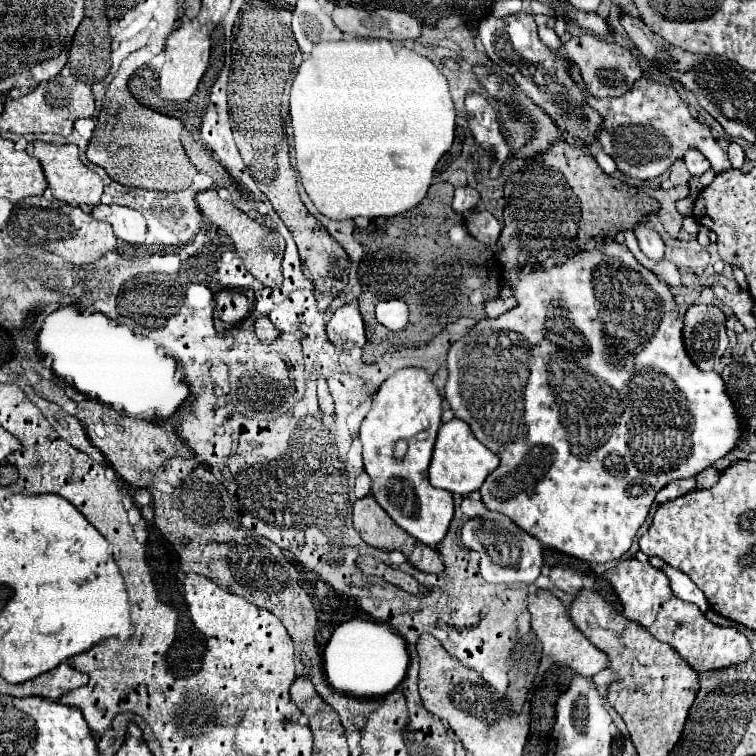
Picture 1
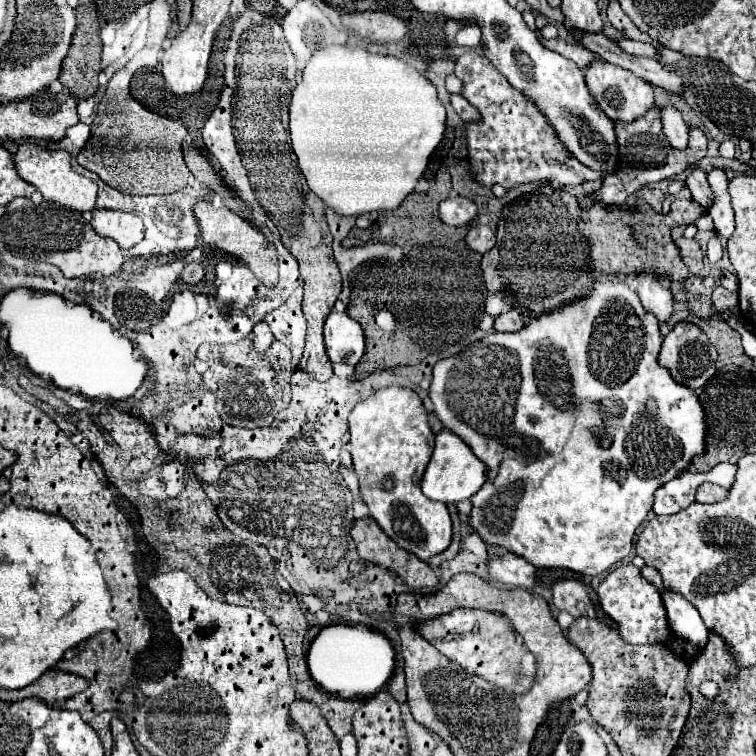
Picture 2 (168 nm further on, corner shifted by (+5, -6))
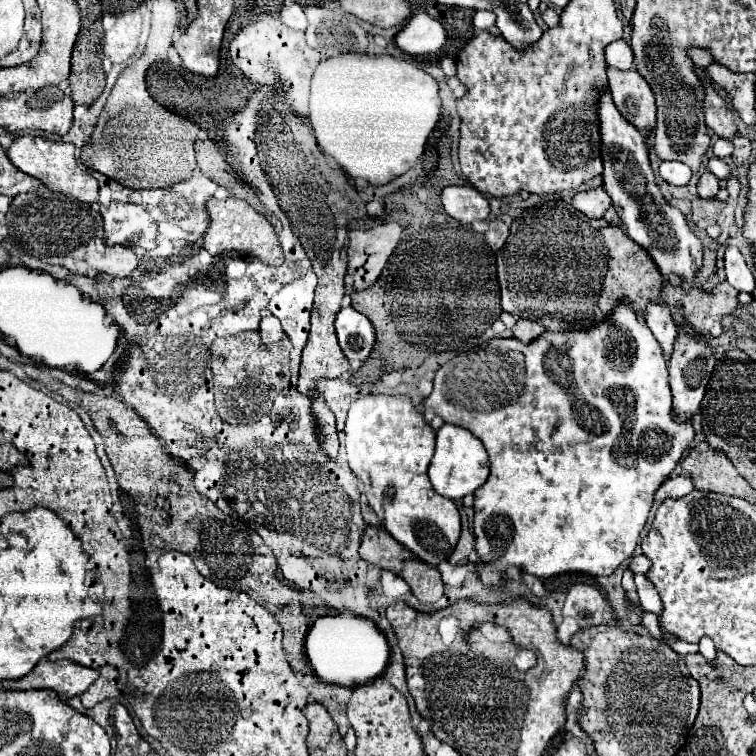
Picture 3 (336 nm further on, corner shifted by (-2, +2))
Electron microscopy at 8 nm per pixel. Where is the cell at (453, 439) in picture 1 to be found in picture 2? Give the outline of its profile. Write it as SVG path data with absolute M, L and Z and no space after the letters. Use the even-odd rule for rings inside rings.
M441 430L435 436L433 456L423 474L421 488L427 498L451 504L451 502L461 502L461 500L471 498L485 484L485 476L487 476L485 462L481 462L457 434L449 430Z

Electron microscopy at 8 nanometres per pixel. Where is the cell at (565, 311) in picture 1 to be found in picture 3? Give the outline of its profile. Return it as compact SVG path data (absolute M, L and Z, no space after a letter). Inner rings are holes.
M622 302L622 306L618 306L618 310L614 310L614 318L610 318L610 322L602 322L600 326L594 326L590 330L564 330L564 332L546 332L542 334L542 338L538 338L538 342L532 342L530 346L524 346L522 342L518 342L516 338L494 338L486 344L482 344L480 348L476 348L474 352L468 352L468 354L460 354L456 358L452 358L450 362L446 362L434 376L434 390L428 398L424 398L424 408L432 408L438 416L442 416L444 422L448 424L458 424L466 430L470 430L486 448L488 452L488 462L490 462L490 474L488 474L488 480L484 482L482 488L478 488L474 492L474 536L476 536L476 562L480 564L478 568L478 580L484 584L484 588L488 590L500 590L504 586L504 576L506 576L506 570L508 566L514 566L526 574L532 574L536 578L552 578L552 576L558 576L558 574L566 574L566 572L584 572L584 574L590 574L590 576L610 576L624 560L628 560L638 544L638 536L646 524L646 518L650 514L650 508L652 508L652 502L654 502L654 492L660 488L660 484L670 476L670 472L676 468L676 464L680 462L682 454L688 450L688 444L694 440L694 428L690 422L686 422L686 426L678 426L672 422L670 418L670 406L672 406L672 392L670 392L670 384L668 384L668 374L666 374L666 364L664 364L664 358L662 358L662 350L658 346L658 340L650 334L650 328L646 326L646 322L638 322L638 316L634 314L634 310L630 310L630 306L626 306L626 302ZM580 398L590 404L590 406L580 406Z

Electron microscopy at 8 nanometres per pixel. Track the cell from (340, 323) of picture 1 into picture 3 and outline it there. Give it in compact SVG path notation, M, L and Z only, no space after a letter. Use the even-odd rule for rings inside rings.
M352 306L342 308L336 316L336 334L348 360L366 360L374 346L374 328L370 320Z

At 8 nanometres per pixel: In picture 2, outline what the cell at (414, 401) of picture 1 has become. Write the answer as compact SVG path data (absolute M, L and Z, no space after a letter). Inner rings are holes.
M387 386L377 390L373 396L361 400L349 416L349 434L351 434L349 446L353 456L353 468L359 478L361 496L369 506L371 516L377 520L377 524L391 540L395 540L401 548L419 556L425 562L431 556L443 552L451 544L451 518L449 518L447 506L443 502L429 500L421 492L421 478L431 458L433 438L435 438L427 418L429 414L423 408L419 394L403 386Z

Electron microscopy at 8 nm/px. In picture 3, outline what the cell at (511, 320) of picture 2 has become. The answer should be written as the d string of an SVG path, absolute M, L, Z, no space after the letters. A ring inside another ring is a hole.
M518 320L514 326L514 336L524 344L530 344L538 336L542 336L544 332L546 332L546 328L534 320Z

